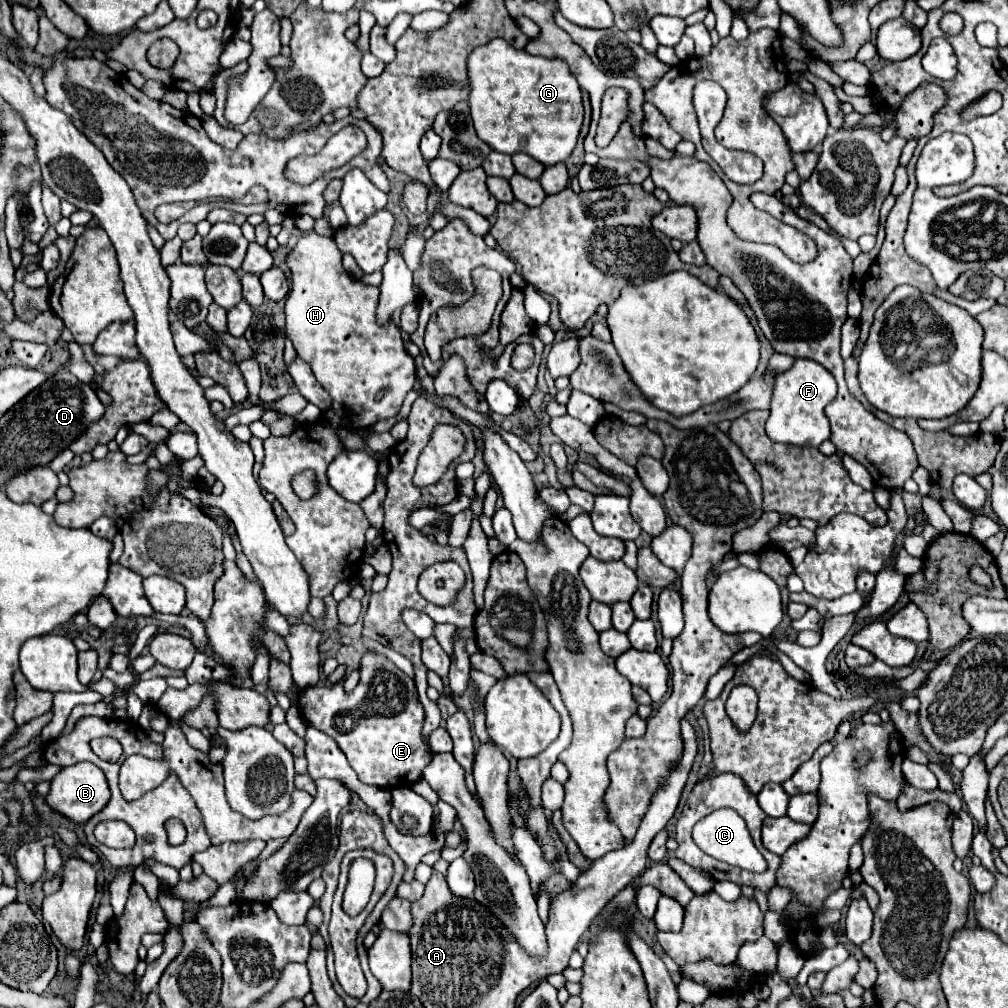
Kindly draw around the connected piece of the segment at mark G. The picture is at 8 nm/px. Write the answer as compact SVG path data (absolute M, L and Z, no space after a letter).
M496 38L468 56L470 116L482 142L502 154L524 152L544 166L564 162L578 140L582 126L580 86L562 60L548 60L516 50Z

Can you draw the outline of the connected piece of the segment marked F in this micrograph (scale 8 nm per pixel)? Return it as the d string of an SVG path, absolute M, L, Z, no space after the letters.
M796 358L792 368L776 374L770 416L766 422L766 434L774 442L794 444L794 446L820 446L830 438L830 424L824 408L836 396L834 376L818 362L808 358Z

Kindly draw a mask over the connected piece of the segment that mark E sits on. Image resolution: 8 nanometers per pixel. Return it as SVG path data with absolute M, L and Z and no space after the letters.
M376 652L364 654L360 684L354 692L346 694L342 684L324 688L312 686L300 694L300 710L308 724L330 734L338 742L352 770L358 774L358 780L364 784L380 788L410 786L410 774L412 784L418 782L422 770L430 762L430 752L420 736L424 708L418 702L414 680Z

